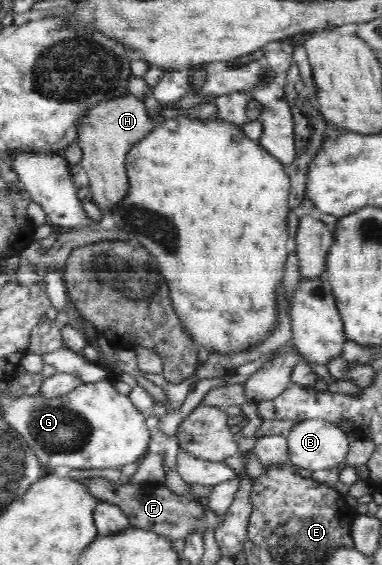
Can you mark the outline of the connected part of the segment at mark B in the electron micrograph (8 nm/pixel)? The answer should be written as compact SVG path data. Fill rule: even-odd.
M305 419L288 433L288 457L294 466L327 470L347 458L348 435L332 422Z

